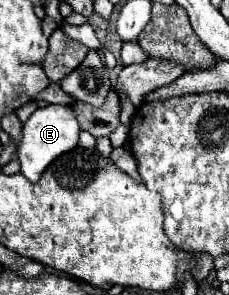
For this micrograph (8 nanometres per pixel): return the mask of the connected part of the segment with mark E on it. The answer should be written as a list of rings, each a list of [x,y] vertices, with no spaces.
[[[49,104],[45,108],[37,108],[33,116],[23,124],[23,140],[19,144],[19,160],[21,160],[21,174],[29,182],[37,182],[45,168],[61,154],[73,150],[79,142],[79,124],[73,116],[71,106],[55,106]]]

